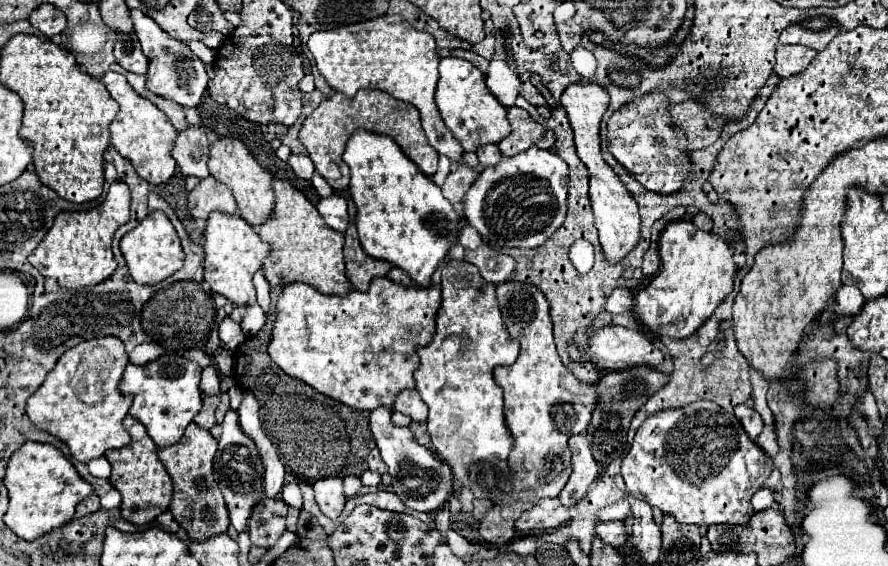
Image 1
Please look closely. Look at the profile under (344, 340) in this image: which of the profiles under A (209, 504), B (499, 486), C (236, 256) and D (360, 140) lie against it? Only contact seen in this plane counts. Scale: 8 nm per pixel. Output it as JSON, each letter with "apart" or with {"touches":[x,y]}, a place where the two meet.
{"A":"apart","B":{"touches":[431,339]},"C":"apart","D":{"touches":[422,286]}}

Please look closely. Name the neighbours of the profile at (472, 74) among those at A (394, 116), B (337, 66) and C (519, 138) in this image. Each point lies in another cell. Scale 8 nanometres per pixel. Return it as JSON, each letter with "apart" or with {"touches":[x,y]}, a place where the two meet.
{"A":"apart","B":{"touches":[439,111]},"C":{"touches":[509,124]}}

